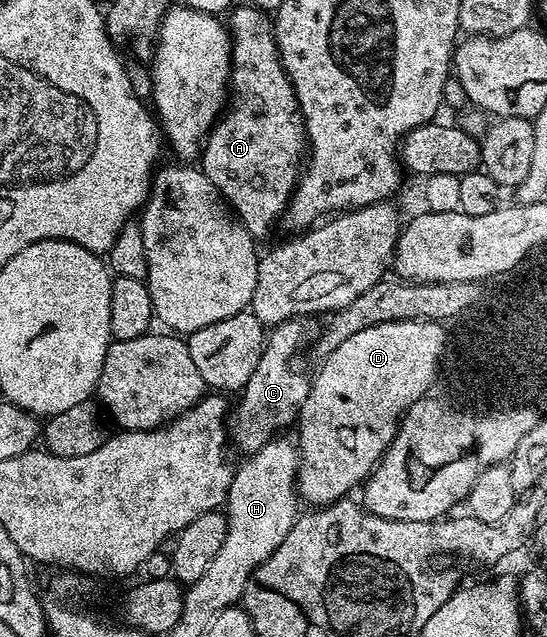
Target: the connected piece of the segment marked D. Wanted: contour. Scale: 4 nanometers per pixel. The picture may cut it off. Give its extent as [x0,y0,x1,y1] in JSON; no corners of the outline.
[295,321,447,507]

